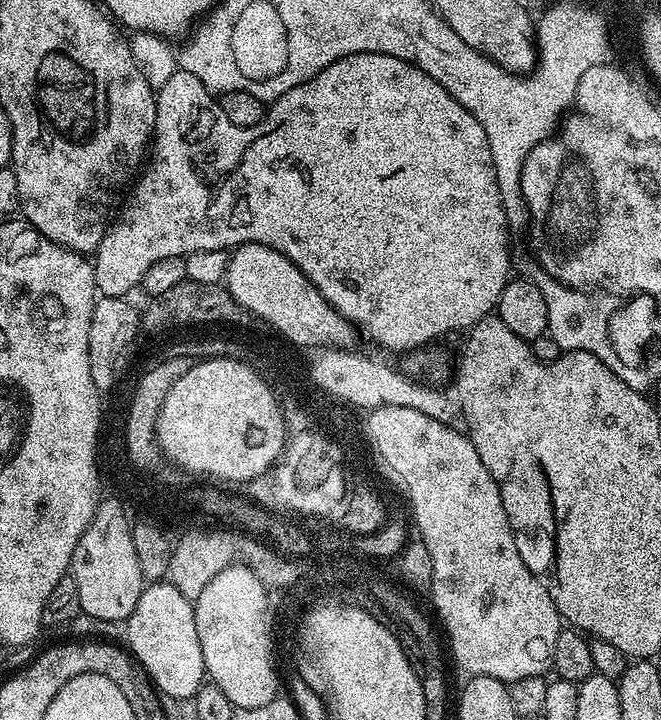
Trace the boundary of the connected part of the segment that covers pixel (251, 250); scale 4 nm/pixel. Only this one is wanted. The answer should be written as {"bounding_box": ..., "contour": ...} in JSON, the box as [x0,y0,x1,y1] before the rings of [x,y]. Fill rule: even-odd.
{"bounding_box":[226,244,358,350],"contour":[[[242,244],[231,249],[228,258],[228,274],[226,277],[226,287],[230,295],[234,297],[246,310],[252,312],[257,321],[265,320],[276,332],[281,332],[292,344],[301,344],[307,350],[318,348],[347,348],[351,349],[352,344],[358,335],[357,329],[352,321],[347,320],[341,312],[334,310],[330,302],[326,302],[324,295],[298,270],[286,254],[274,250],[270,246],[261,244]]]}

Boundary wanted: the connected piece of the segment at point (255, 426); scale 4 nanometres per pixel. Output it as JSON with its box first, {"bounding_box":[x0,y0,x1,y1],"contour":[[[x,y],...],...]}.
{"bounding_box":[156,359,286,485],"contour":[[[201,359],[199,362],[193,363],[187,370],[186,374],[182,374],[182,378],[178,378],[178,382],[174,382],[174,386],[170,390],[170,394],[166,394],[166,402],[162,402],[162,410],[156,419],[156,442],[160,445],[160,451],[165,457],[168,456],[177,464],[177,469],[185,468],[188,472],[205,472],[208,476],[217,476],[220,480],[233,480],[234,483],[243,485],[258,478],[280,458],[281,453],[285,449],[286,443],[286,421],[285,413],[282,411],[282,404],[276,401],[273,389],[270,387],[267,379],[263,380],[261,373],[257,369],[249,366],[243,360],[237,359]]]}

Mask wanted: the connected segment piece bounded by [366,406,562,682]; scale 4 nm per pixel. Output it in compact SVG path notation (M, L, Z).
M386 406L373 408L367 413L366 436L377 447L384 459L387 470L393 472L404 483L404 492L408 495L408 504L412 507L412 516L416 519L418 538L430 550L430 562L434 562L434 578L430 589L432 604L448 631L448 644L452 647L452 656L468 671L469 677L489 676L505 682L530 678L531 676L544 676L553 667L552 655L554 646L558 642L562 631L562 621L546 586L522 562L518 554L518 546L514 542L514 534L510 530L510 522L506 518L506 510L502 506L502 494L486 466L482 466L482 458L478 458L478 450L474 450L471 440L464 432L455 432L450 426L442 426L442 422L434 422L434 418L426 418L426 414L418 414L418 410L410 410L402 406Z

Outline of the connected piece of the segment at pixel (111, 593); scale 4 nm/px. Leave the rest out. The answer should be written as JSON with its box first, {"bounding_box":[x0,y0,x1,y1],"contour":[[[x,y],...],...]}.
{"bounding_box":[70,498,146,623],"contour":[[[109,498],[97,505],[94,518],[72,555],[70,575],[78,582],[81,613],[99,623],[127,621],[146,587],[142,570],[138,570],[138,554],[134,554],[133,521],[128,520],[128,512],[120,502]]]}

